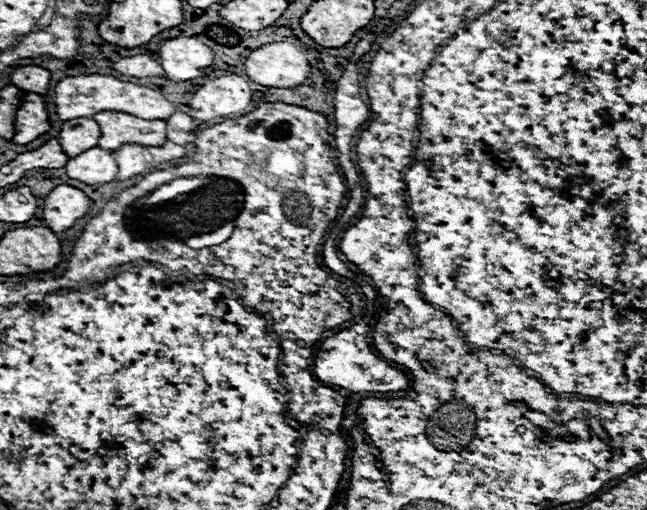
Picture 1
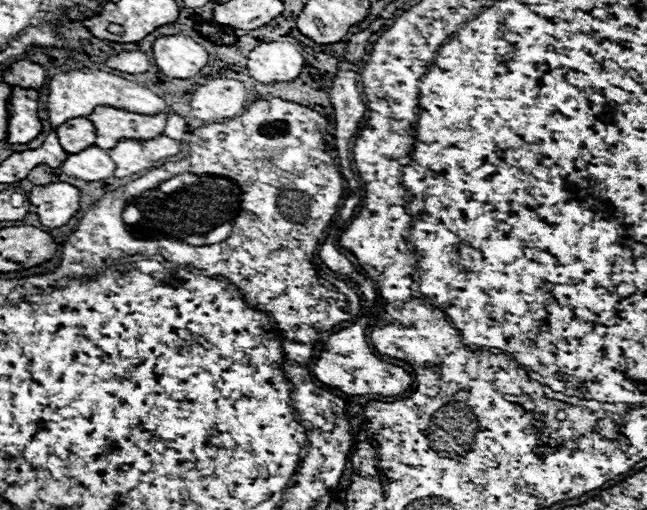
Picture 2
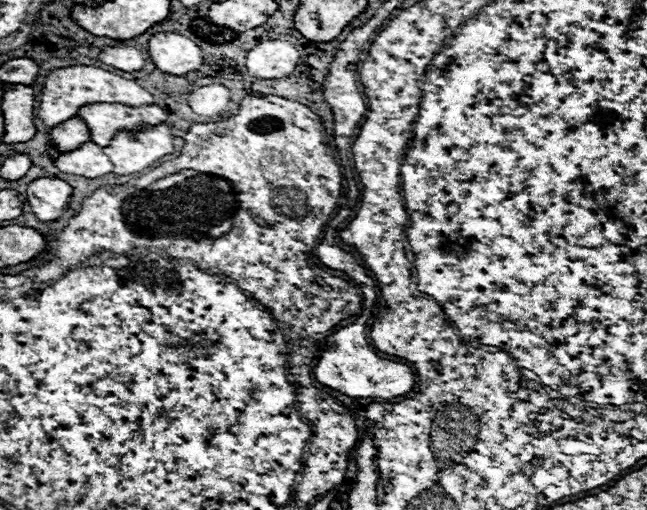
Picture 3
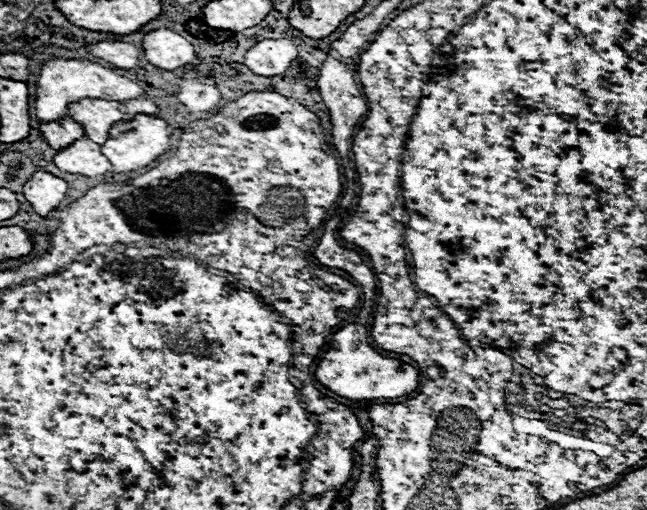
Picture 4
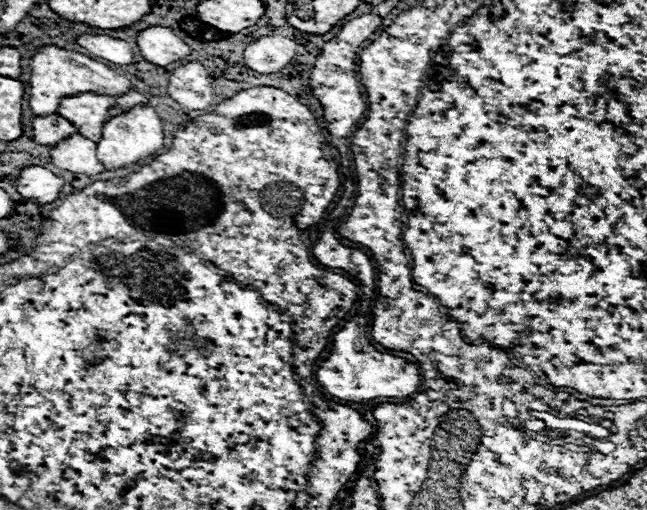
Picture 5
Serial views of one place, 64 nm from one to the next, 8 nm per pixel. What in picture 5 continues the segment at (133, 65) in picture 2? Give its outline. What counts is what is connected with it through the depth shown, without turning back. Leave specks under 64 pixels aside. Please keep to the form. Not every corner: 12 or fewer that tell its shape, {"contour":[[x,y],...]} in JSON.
{"contour":[[80,36],[90,54],[118,66],[134,62],[134,50],[110,36]]}

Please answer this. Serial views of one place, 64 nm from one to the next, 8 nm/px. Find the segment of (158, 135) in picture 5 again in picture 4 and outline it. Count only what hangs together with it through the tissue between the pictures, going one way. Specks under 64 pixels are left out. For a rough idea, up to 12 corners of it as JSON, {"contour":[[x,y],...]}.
{"contour":[[162,118],[112,126],[112,172],[144,168],[172,146]]}

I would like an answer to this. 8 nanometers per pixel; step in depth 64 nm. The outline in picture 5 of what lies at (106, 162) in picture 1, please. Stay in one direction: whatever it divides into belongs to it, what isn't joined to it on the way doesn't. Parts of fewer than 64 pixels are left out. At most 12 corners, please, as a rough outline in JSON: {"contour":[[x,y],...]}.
{"contour":[[76,134],[50,148],[52,164],[74,174],[100,174],[96,142]]}

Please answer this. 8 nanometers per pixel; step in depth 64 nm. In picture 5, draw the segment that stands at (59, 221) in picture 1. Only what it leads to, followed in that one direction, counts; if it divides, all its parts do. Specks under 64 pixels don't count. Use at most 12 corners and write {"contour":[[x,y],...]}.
{"contour":[[42,166],[16,180],[24,198],[44,206],[58,200],[64,180]]}

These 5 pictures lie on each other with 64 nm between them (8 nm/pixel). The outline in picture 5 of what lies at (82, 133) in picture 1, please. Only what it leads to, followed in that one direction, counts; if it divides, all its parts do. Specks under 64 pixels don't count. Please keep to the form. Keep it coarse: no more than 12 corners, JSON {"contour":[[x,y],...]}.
{"contour":[[34,116],[36,142],[56,146],[78,128],[56,116]]}

